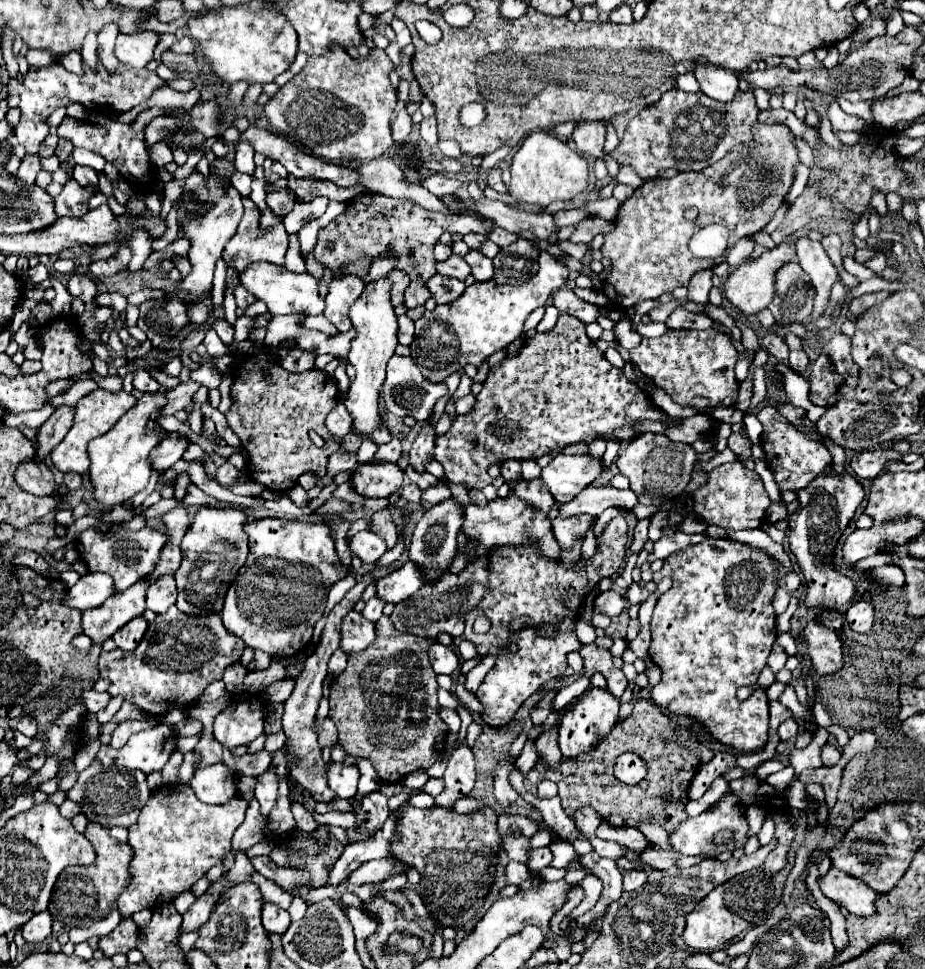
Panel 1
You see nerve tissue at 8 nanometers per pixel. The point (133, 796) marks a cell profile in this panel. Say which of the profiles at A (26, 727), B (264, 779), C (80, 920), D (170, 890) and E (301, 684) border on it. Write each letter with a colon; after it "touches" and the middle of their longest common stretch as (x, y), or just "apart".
A: apart
B: apart
C: touches (99, 824)
D: touches (140, 810)
E: apart

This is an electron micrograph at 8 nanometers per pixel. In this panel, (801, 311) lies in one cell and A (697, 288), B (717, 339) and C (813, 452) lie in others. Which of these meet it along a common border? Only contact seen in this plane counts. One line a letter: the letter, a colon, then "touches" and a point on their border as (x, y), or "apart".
A: apart
B: apart
C: apart

